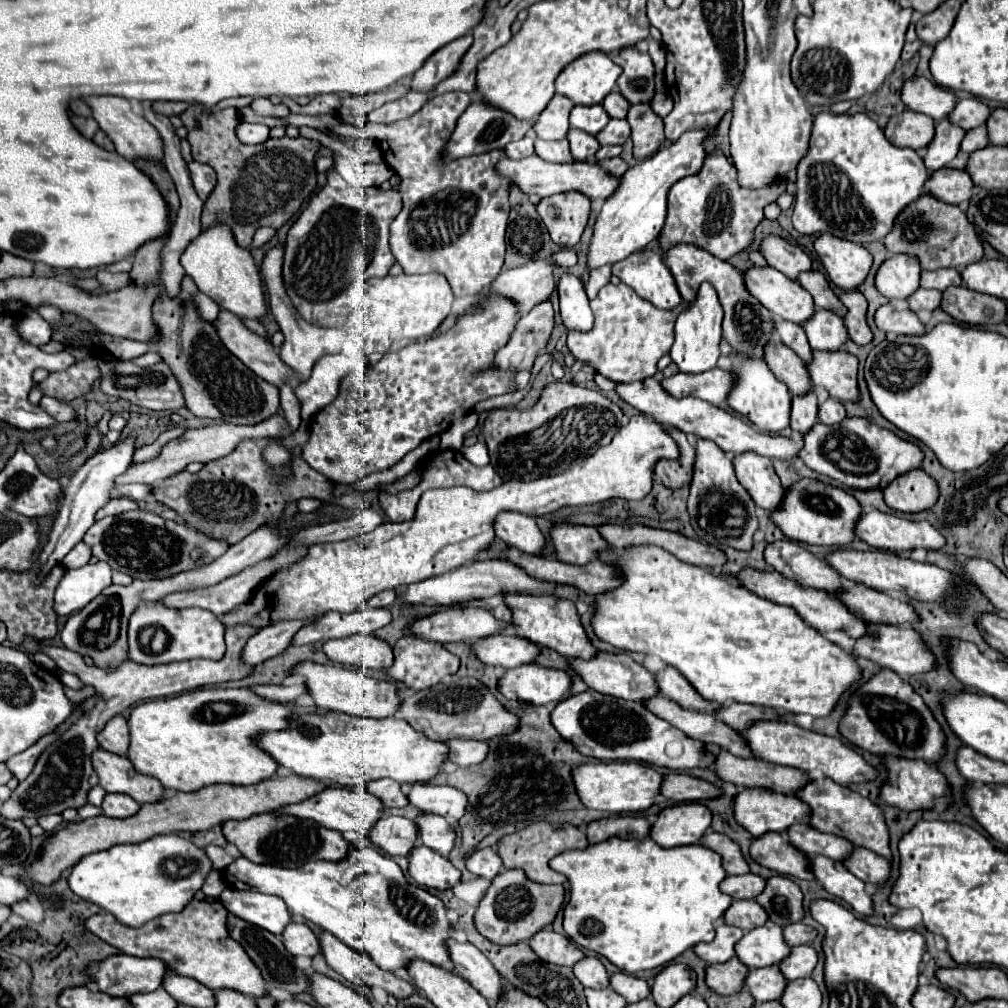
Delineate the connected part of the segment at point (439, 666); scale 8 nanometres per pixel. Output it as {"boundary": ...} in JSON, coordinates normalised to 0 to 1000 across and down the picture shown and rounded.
{"boundary":[[[410,629],[400,631],[398,635],[394,635],[392,641],[390,641],[390,647],[392,647],[392,657],[390,657],[388,663],[384,663],[386,673],[392,675],[392,677],[404,679],[410,685],[428,683],[428,681],[436,679],[441,671],[451,669],[453,663],[455,663],[455,653],[451,649],[443,647],[439,643],[439,639],[436,639],[436,637],[424,637],[424,635],[412,633]]]}

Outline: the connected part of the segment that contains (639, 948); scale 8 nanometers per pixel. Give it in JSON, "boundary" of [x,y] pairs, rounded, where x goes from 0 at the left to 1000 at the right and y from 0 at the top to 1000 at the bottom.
{"boundary":[[[604,831],[602,835],[588,837],[580,843],[557,845],[545,859],[566,875],[566,893],[561,899],[559,913],[561,925],[572,938],[600,948],[622,966],[656,960],[689,937],[705,935],[709,931],[709,913],[713,913],[727,895],[725,889],[713,883],[713,877],[721,869],[715,859],[715,849],[697,837],[660,843],[646,831]]]}

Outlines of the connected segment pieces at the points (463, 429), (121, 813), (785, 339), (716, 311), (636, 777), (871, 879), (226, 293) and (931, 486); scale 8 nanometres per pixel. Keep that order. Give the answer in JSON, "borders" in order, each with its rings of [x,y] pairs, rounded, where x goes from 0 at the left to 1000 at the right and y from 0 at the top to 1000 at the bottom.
{"borders":[[[[467,409],[455,417],[451,417],[447,421],[447,425],[443,429],[438,431],[438,444],[439,446],[455,446],[459,442],[459,435],[461,431],[465,431],[475,419],[475,411]]],[[[106,788],[102,794],[102,808],[108,812],[128,812],[138,806],[138,798],[124,788]]],[[[769,319],[769,329],[773,331],[775,339],[783,343],[799,361],[807,357],[807,347],[801,339],[801,331],[795,323],[789,323],[787,319]]],[[[697,282],[693,286],[693,296],[684,302],[684,306],[672,315],[672,321],[670,321],[670,339],[664,351],[676,369],[693,371],[711,363],[711,357],[715,353],[713,349],[715,317],[717,317],[717,308],[713,304],[711,292],[705,282]]],[[[590,756],[590,758],[578,758],[574,764],[570,764],[570,782],[574,784],[574,792],[582,802],[588,804],[600,804],[600,806],[640,806],[650,798],[650,792],[656,788],[658,768],[646,762],[644,758],[636,756]]],[[[848,841],[844,851],[836,855],[850,871],[856,875],[862,875],[866,879],[876,879],[884,869],[884,855],[876,849],[860,843],[860,841]]],[[[209,224],[209,228],[199,230],[199,234],[193,236],[193,240],[189,240],[189,244],[186,244],[186,248],[182,250],[180,264],[193,278],[195,286],[201,292],[205,292],[209,298],[213,298],[219,306],[231,310],[235,315],[261,317],[265,313],[265,298],[263,298],[263,290],[261,290],[261,282],[259,282],[259,274],[253,264],[253,258],[245,246],[233,244],[233,238],[229,236],[229,228],[225,228],[225,224]]],[[[912,464],[904,470],[896,470],[896,474],[888,474],[888,478],[884,478],[876,490],[880,502],[886,506],[916,508],[930,500],[932,480]]]]}

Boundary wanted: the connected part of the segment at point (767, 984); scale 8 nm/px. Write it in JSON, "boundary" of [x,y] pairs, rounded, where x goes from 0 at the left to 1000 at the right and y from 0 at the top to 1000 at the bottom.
{"boundary":[[[771,956],[745,962],[739,974],[739,982],[743,982],[751,994],[773,992],[779,984],[779,978],[781,978],[781,972]]]}

